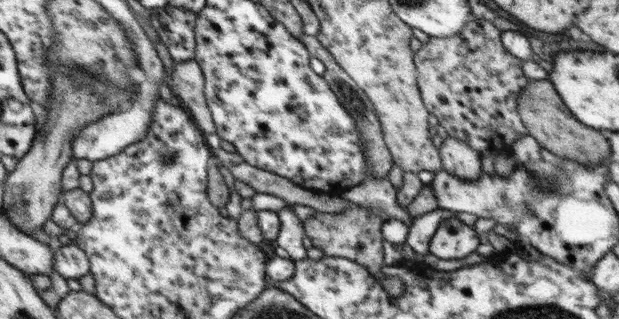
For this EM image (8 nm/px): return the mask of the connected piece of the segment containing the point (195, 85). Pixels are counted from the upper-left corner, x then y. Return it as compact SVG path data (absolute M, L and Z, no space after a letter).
M194 60L175 62L173 66L174 93L194 124L205 136L217 133L210 109L203 94L205 78L200 65Z

